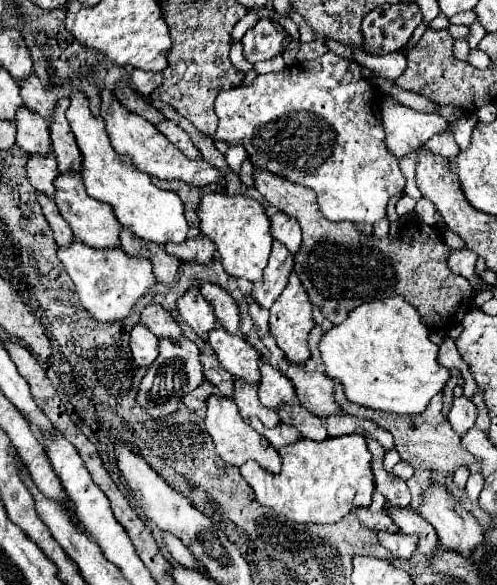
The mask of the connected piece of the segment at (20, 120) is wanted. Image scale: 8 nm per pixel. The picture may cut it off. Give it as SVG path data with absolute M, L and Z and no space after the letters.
M28 108L16 114L16 144L28 154L50 154L50 132L48 122Z

